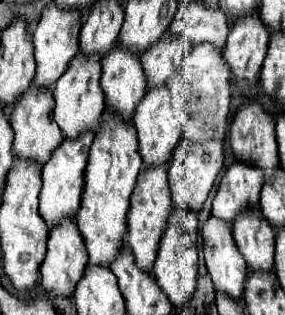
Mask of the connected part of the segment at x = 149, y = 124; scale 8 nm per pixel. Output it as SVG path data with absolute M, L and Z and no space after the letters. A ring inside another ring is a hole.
M153 86L147 88L143 100L137 104L133 112L133 124L139 132L139 154L147 166L159 166L167 160L171 160L175 146L179 144L183 130L179 128L179 120L173 114L171 108L171 92L169 86Z

